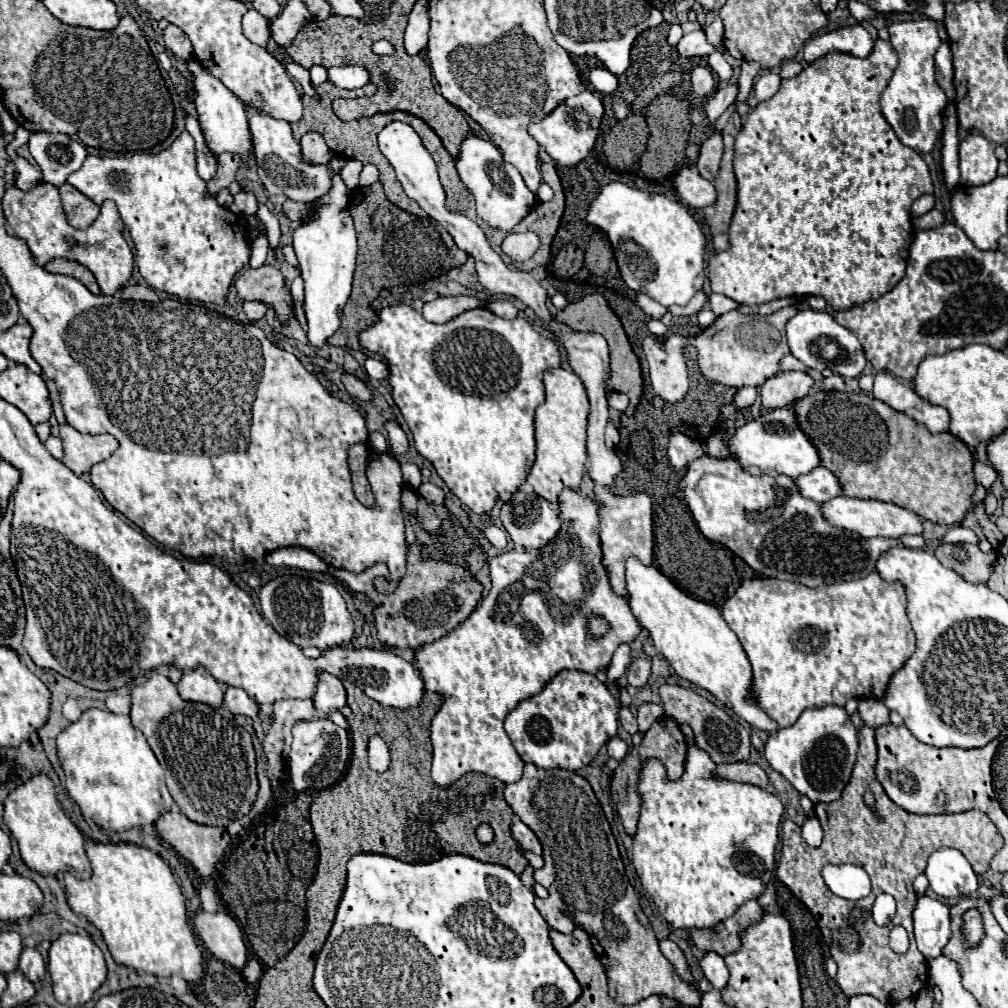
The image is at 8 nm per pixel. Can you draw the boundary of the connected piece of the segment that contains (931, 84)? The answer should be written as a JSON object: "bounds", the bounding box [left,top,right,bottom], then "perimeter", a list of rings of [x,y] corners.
{"bounds":[880,20,946,154],"perimeter":[[[908,20],[894,22],[888,26],[890,42],[898,52],[898,68],[882,92],[880,106],[888,124],[894,128],[900,142],[918,154],[926,154],[934,148],[942,134],[942,112],[946,96],[936,84],[934,76],[934,54],[940,46],[940,36],[934,20]]]}

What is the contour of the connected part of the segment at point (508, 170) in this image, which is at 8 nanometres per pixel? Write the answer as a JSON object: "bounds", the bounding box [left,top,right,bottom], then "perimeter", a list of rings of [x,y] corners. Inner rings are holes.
{"bounds":[456,134,534,230],"perimeter":[[[470,134],[462,142],[456,170],[462,184],[474,194],[478,216],[492,228],[512,230],[534,208],[534,194],[524,184],[520,172],[516,172],[516,168],[512,168],[512,164],[502,158],[500,150],[494,144],[478,138],[476,134]]]}

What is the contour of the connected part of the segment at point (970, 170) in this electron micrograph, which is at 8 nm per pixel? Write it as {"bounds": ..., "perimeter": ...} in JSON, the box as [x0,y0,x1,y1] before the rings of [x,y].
{"bounds":[960,132,996,186],"perimeter":[[[970,132],[960,142],[960,182],[964,186],[982,186],[996,178],[996,144],[978,132]]]}

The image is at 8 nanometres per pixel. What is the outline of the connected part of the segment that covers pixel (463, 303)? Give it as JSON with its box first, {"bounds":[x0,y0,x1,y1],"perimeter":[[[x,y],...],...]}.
{"bounds":[422,296,484,324],"perimeter":[[[446,296],[446,298],[436,298],[432,302],[426,302],[422,308],[422,314],[428,322],[436,322],[436,324],[444,324],[448,320],[452,320],[454,316],[470,310],[470,308],[478,308],[484,302],[476,296]]]}

